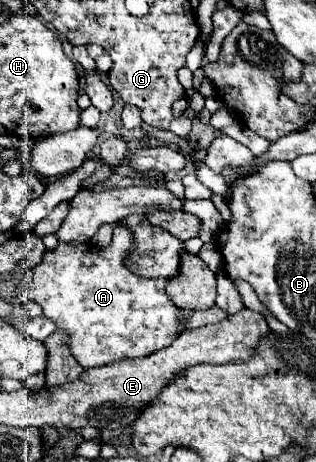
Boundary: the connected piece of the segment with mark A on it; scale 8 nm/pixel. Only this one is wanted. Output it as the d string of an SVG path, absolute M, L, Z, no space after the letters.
M124 225L114 227L114 239L108 247L92 243L58 243L54 251L46 251L40 265L34 267L34 279L22 293L26 301L42 307L44 315L54 319L58 327L70 333L70 351L84 367L100 367L132 357L146 357L168 347L178 337L178 309L166 293L166 279L144 279L126 269L124 259L132 249L132 233Z

